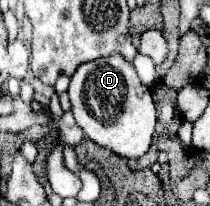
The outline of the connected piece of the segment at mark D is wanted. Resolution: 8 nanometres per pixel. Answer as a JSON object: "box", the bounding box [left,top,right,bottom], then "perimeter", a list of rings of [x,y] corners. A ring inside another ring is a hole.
{"box":[68,54,156,158],"perimeter":[[[116,54],[82,64],[72,76],[68,96],[72,114],[88,140],[124,158],[140,158],[148,152],[156,126],[154,100],[150,90],[140,82],[134,66],[122,56]]]}

